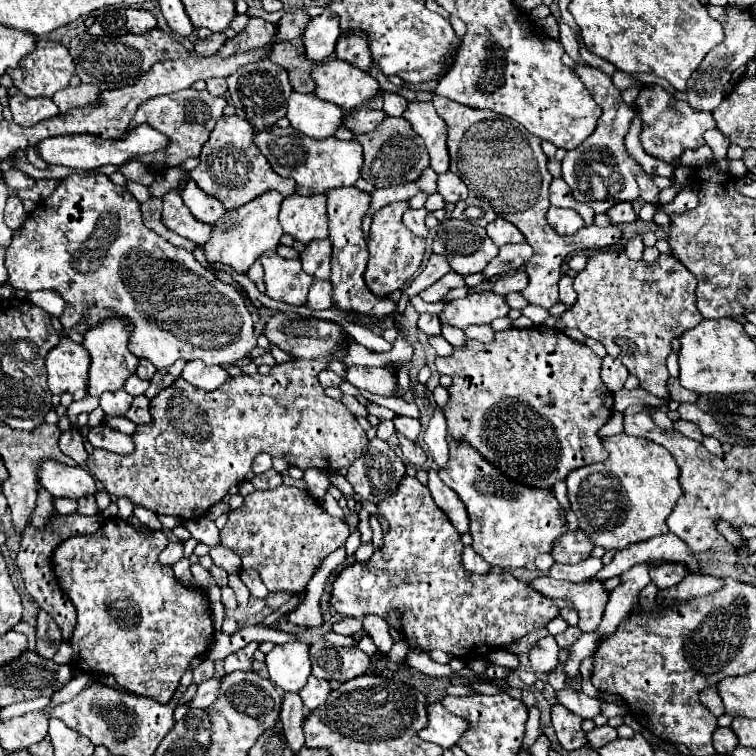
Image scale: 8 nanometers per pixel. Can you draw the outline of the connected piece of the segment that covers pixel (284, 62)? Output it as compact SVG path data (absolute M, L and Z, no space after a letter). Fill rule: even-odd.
M302 35L292 41L276 41L270 51L270 59L284 69L288 69L294 91L300 93L314 93L316 83L312 79L312 69L320 65L320 61L312 61L304 55Z

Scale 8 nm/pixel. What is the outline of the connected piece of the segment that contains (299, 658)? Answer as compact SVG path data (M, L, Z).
M300 641L276 645L266 655L266 667L270 681L284 691L298 693L310 675L310 655L308 645Z

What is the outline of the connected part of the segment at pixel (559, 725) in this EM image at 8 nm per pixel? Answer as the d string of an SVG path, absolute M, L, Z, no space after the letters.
M562 705L552 707L552 727L564 749L572 751L586 745L586 733L582 731L582 717L574 715L566 707Z

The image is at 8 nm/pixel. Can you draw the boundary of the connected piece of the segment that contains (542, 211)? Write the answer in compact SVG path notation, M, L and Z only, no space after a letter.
M434 95L432 99L438 115L448 125L448 151L450 151L450 171L460 175L460 179L468 185L470 193L488 199L492 209L498 217L514 223L526 237L526 241L534 249L534 257L526 263L526 273L530 277L528 287L522 291L522 297L530 305L538 305L550 309L556 305L558 299L558 281L560 281L560 267L566 255L572 251L582 249L598 249L598 247L612 247L618 245L622 233L614 227L582 227L574 235L558 235L546 221L546 211L550 207L548 201L548 187L552 181L550 171L546 169L548 157L540 147L540 139L530 135L520 123L500 115L496 111L474 109L442 95Z

